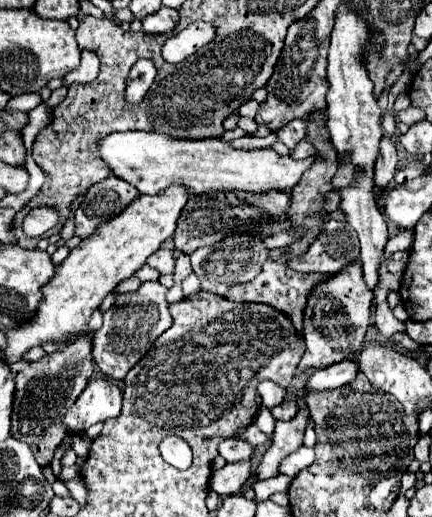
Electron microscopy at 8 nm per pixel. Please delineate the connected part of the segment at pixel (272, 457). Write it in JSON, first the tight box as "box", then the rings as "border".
{"box":[257,406,309,480],"border":[[[301,406],[299,414],[289,422],[275,424],[275,436],[257,468],[257,480],[265,480],[279,474],[279,462],[287,454],[303,446],[303,434],[307,424],[309,424],[309,410],[305,406]]]}

